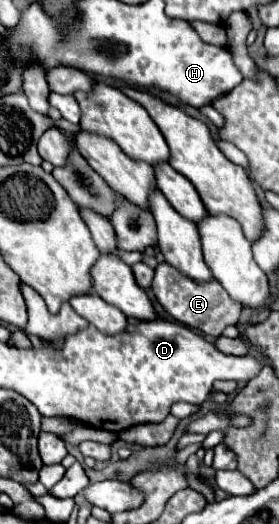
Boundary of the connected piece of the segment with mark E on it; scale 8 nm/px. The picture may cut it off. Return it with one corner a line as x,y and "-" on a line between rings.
161,263
155,269
151,291
159,301
159,305
173,319
177,319
179,323
185,323
187,327
195,327
211,337
219,337
227,325
237,325
241,315
241,305
237,305
237,301
231,301
231,297
225,293
225,289
221,289
221,285
217,285
217,281
211,279
209,283
197,283
185,277
183,273
177,273
177,269
165,263

